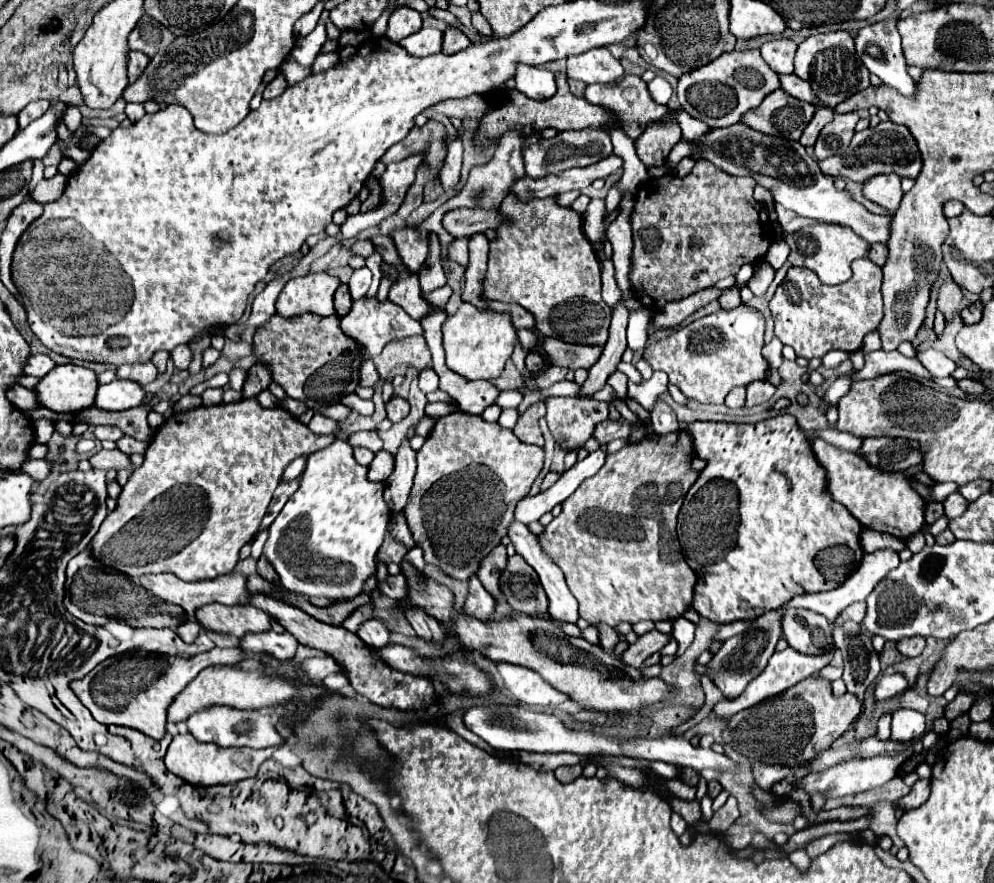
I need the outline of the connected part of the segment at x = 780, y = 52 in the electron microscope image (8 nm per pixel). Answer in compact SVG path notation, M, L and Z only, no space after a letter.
M775 39L761 45L761 57L777 73L793 73L793 57L797 45L791 39Z

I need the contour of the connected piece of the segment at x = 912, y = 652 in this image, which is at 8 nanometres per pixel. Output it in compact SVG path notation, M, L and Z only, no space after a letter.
M905 637L897 641L897 649L905 657L917 657L925 649L925 639L923 637Z

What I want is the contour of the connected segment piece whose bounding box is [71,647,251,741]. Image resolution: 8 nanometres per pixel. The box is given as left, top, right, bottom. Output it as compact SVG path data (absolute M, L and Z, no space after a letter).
M229 647L229 649L209 649L189 659L163 657L163 655L135 655L135 657L111 657L103 661L97 669L85 675L79 681L73 681L71 687L81 699L81 703L91 711L93 719L103 725L123 725L131 727L155 741L165 735L167 707L185 685L209 665L235 665L237 661L249 657L251 653Z

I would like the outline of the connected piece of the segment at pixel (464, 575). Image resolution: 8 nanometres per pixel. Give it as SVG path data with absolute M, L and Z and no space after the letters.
M463 411L441 417L417 453L415 483L405 507L407 525L415 543L425 551L425 561L441 567L447 575L459 581L469 581L469 577L477 573L481 559L499 545L503 535L507 535L515 505L529 493L541 467L543 449L521 443L513 431L501 429L497 423L487 423L481 415L469 415Z

